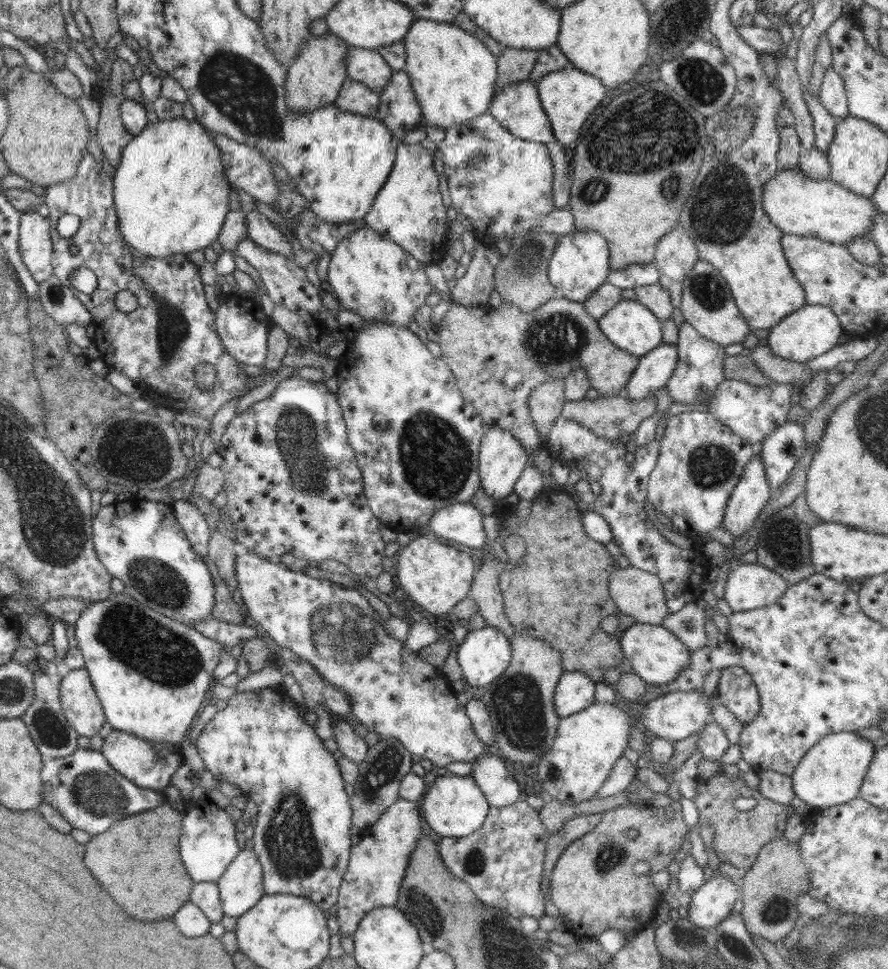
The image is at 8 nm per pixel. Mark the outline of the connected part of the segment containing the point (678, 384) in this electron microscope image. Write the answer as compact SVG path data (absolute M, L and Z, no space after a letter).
M686 321L679 328L676 345L679 352L678 362L666 385L670 396L680 404L709 404L716 387L725 379L723 364L727 354L724 347L702 337Z

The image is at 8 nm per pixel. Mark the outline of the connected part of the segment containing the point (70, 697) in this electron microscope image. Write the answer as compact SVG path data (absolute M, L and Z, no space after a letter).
M84 668L68 672L61 680L59 697L66 720L79 736L91 738L106 723L88 671Z

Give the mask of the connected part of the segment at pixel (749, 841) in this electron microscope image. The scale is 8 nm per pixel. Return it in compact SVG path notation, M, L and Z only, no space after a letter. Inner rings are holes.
M721 771L706 780L701 779L693 802L700 815L698 826L702 828L709 825L714 828L711 846L718 860L728 862L742 872L751 868L762 846L773 838L783 836L795 810L791 805L782 806L779 802L766 798L758 789L748 787L741 777L731 779ZM737 798L754 798L758 804L752 810L740 812L734 808L734 800Z

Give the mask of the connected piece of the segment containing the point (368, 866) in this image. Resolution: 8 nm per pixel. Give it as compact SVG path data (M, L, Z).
M399 796L378 821L363 830L360 842L351 847L349 863L339 888L335 915L342 937L353 934L363 916L372 909L395 906L410 855L417 840L424 835L421 822L417 801Z

